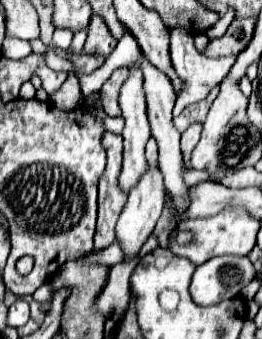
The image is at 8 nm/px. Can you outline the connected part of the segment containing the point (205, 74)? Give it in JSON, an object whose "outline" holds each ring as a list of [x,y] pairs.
{"outline":[[[174,28],[170,32],[170,58],[172,58],[172,66],[178,72],[178,76],[186,82],[184,94],[178,96],[176,106],[174,106],[174,116],[178,116],[180,110],[184,110],[188,104],[200,102],[204,100],[214,86],[220,86],[222,80],[228,76],[230,68],[236,62],[236,56],[226,56],[226,58],[206,58],[202,56],[196,48],[194,48],[194,38],[192,34],[188,34],[184,28]]]}

